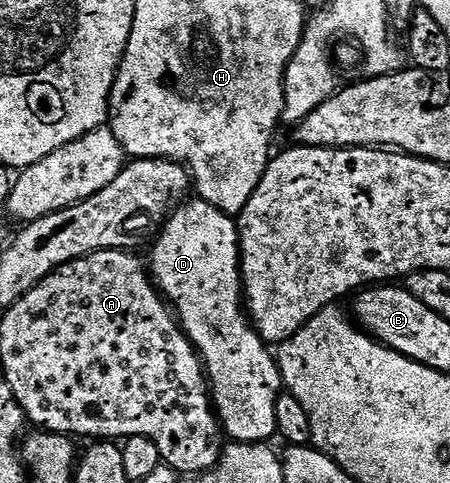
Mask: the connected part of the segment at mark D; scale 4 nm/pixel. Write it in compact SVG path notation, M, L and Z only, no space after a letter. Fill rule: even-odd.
M193 200L187 206L179 205L167 217L164 225L161 227L162 235L158 238L158 243L154 246L154 251L148 257L148 270L152 275L159 291L164 295L167 303L172 304L176 311L176 317L182 327L183 334L190 339L190 345L200 355L204 367L204 373L208 379L209 389L212 391L213 409L216 411L217 419L225 437L230 438L270 438L278 434L278 421L276 420L276 404L278 395L283 391L284 383L282 373L278 370L278 364L271 347L262 341L257 330L253 329L248 321L248 315L244 309L244 295L242 292L242 255L238 253L238 223L231 215L222 210L218 210L212 204L201 200Z

